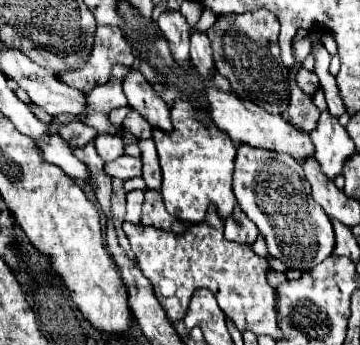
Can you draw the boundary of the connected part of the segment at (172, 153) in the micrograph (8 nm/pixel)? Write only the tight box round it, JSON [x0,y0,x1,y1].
[153,99,237,225]

